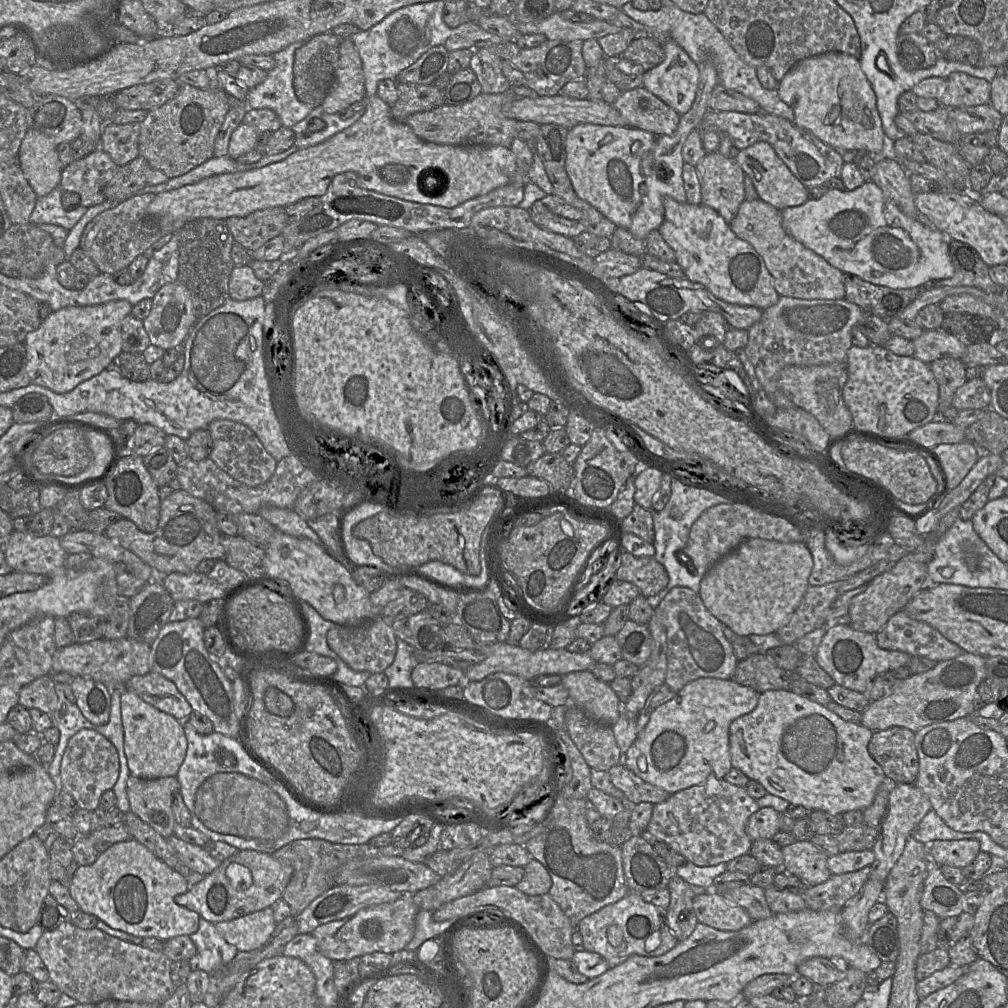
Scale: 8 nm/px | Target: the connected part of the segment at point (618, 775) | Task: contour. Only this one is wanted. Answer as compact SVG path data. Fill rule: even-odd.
M614 765L608 770L608 773L612 784L624 793L628 805L636 805L641 802L657 804L670 796L670 793L662 788L645 782L625 765Z

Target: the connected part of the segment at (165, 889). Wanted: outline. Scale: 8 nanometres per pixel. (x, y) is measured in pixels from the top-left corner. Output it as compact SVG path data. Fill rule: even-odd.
M129 839L117 842L101 852L94 863L79 866L69 891L81 911L97 916L110 927L135 937L157 937L167 941L176 936L191 935L199 928L201 916L175 902L175 896L187 892L189 888L184 875L169 867L135 839Z

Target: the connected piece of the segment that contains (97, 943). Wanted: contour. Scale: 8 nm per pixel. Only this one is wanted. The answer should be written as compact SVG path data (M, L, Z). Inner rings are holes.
M64 922L53 931L43 932L35 951L48 970L49 981L79 1003L120 1000L162 1004L176 989L171 978L173 961L162 951L121 940L97 927L82 929Z

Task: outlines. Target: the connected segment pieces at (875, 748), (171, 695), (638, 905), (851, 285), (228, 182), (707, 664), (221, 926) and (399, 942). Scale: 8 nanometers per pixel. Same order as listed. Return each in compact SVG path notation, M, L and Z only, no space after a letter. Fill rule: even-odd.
M898 726L875 731L867 749L886 778L895 784L914 784L919 768L915 733Z
M150 671L130 678L124 689L137 694L145 702L179 721L184 722L193 712L176 685L157 672Z
M628 892L616 903L604 906L597 912L586 916L578 923L575 930L579 931L582 937L584 950L602 956L609 964L609 969L625 962L632 955L663 955L679 942L666 924L665 911L647 902L635 892ZM611 925L617 925L622 929L623 941L620 946L613 947L607 940L606 931ZM656 931L660 932L661 943L654 951L647 952L645 949L646 939Z
M845 274L845 299L858 305L865 313L889 320L903 311L913 302L929 285L920 285L913 288L893 289L867 282L853 274Z
M374 95L366 97L365 113L356 123L328 140L299 149L286 159L262 168L216 175L195 184L158 193L149 204L147 213L156 220L164 234L177 233L184 224L196 219L226 220L229 217L245 217L257 210L285 208L307 197L321 197L327 192L332 178L346 172L352 172L356 176L356 184L361 188L405 201L454 208L467 200L486 195L509 184L516 170L517 160L509 147L442 145L421 140L406 122L395 121L391 116L391 106Z
M674 587L654 609L654 615L666 630L665 684L673 692L698 678L732 679L738 663L732 644L724 636L723 624L706 609L697 593L687 587Z
M271 906L232 920L214 923L219 934L239 951L251 951L264 945L277 922Z
M403 895L395 901L371 905L352 916L319 925L312 935L317 941L318 951L332 961L348 960L374 952L396 952L405 949L412 939L419 910L412 896Z

